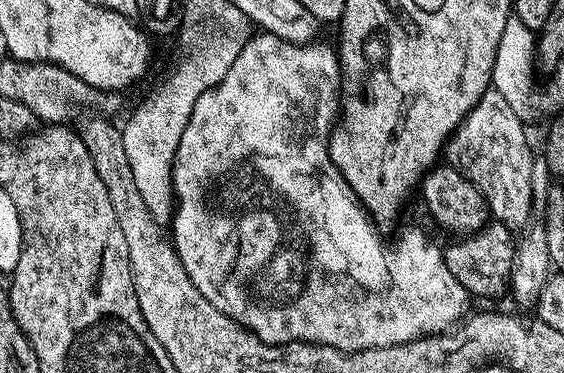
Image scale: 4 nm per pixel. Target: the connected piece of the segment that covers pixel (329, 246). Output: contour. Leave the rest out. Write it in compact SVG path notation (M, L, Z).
M254 34L243 45L239 57L227 69L227 77L211 89L207 89L195 101L187 129L179 137L179 149L173 158L173 221L171 242L181 259L187 277L227 317L234 319L249 331L253 331L268 343L319 343L323 347L334 347L340 351L355 352L403 345L407 341L422 339L425 335L435 335L457 326L470 314L471 292L459 281L451 269L447 269L445 252L429 235L424 235L417 227L409 227L393 244L385 243L380 235L378 224L369 218L369 212L357 200L351 185L339 173L339 169L329 156L329 136L333 134L341 110L341 60L338 52L327 47L322 41L312 43L292 43L283 37Z

